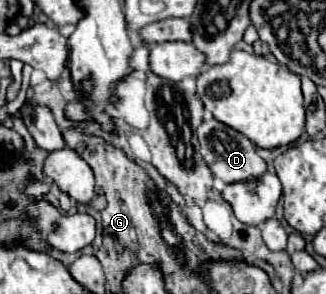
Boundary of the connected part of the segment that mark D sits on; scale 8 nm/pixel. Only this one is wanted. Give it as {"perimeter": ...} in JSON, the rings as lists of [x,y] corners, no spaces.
{"perimeter":[[[215,118],[203,122],[197,130],[197,136],[199,136],[199,144],[201,144],[201,154],[203,154],[205,162],[209,164],[209,168],[213,170],[215,178],[221,178],[223,182],[229,182],[229,184],[251,182],[251,180],[261,178],[267,172],[267,164],[257,154],[257,146],[247,136],[243,136],[241,132],[225,126],[223,122],[219,122]]]}

